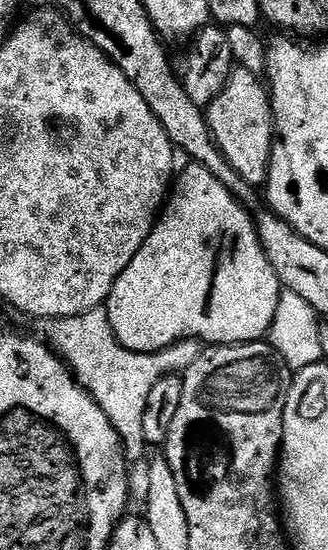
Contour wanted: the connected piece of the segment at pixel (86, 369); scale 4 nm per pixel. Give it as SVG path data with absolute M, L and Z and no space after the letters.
M103 308L68 318L53 318L44 321L42 326L42 337L46 344L67 363L75 375L75 381L91 393L92 400L103 409L113 424L128 463L140 461L144 457L143 449L148 445L141 420L145 420L145 404L153 384L167 374L182 375L193 364L193 360L202 356L204 343L197 338L184 338L164 350L158 350L156 354L133 352L115 339L109 316Z

